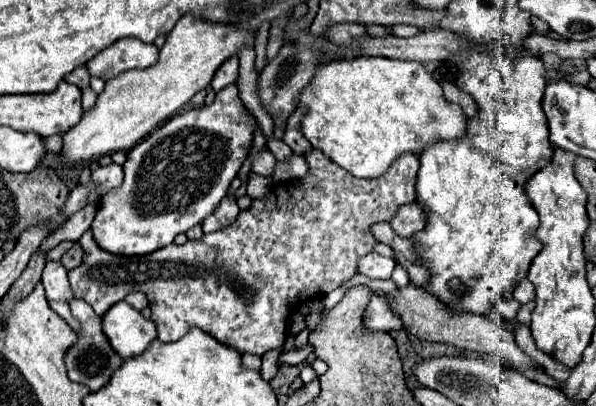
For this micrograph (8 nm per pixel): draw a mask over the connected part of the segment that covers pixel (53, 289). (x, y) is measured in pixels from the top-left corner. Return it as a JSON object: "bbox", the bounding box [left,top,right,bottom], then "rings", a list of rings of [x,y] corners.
{"bbox":[42,261,72,301],"rings":[[[60,261],[46,263],[44,273],[42,273],[42,285],[46,289],[48,299],[56,299],[56,301],[70,301],[72,299],[66,269],[64,269],[64,265],[60,265]]]}

